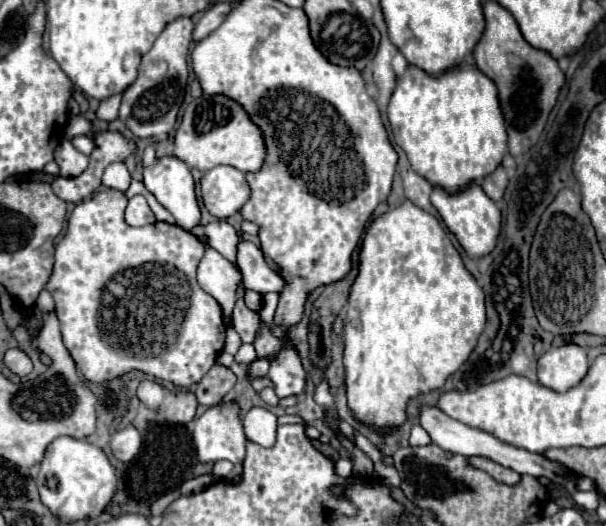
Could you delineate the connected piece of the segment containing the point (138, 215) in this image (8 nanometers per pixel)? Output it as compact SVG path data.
M135 195L129 199L129 205L127 205L127 211L125 211L125 221L133 227L141 227L141 225L149 225L149 223L155 223L155 215L151 211L151 207L147 205L145 197L143 195Z

